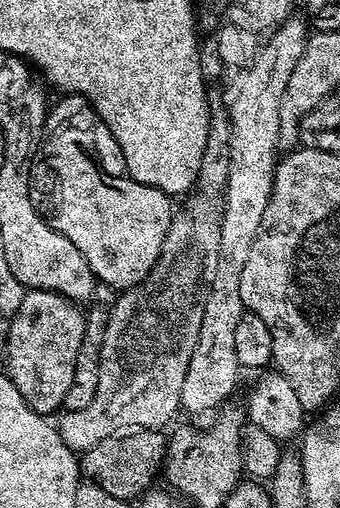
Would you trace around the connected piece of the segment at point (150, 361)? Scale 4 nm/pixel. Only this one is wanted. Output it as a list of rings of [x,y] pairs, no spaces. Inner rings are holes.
[[[205,195],[202,199],[197,199],[194,203],[191,203],[187,207],[187,212],[184,215],[176,214],[174,218],[171,220],[171,228],[169,229],[169,233],[165,237],[165,241],[163,242],[163,252],[159,255],[159,260],[153,265],[153,269],[148,273],[148,275],[135,287],[128,287],[126,290],[122,292],[116,298],[113,306],[110,308],[108,317],[107,317],[107,328],[105,329],[105,337],[103,338],[103,344],[101,345],[101,353],[99,354],[99,380],[97,381],[97,393],[93,396],[93,401],[89,401],[89,405],[85,405],[85,409],[77,409],[76,411],[66,412],[62,417],[63,420],[58,420],[57,426],[59,428],[59,436],[63,438],[65,441],[65,445],[69,450],[82,453],[84,451],[88,451],[89,449],[93,449],[93,445],[97,445],[101,441],[105,441],[106,439],[112,438],[120,433],[126,432],[128,429],[163,429],[166,428],[166,423],[170,421],[171,418],[174,417],[175,414],[180,414],[181,411],[181,385],[185,385],[185,369],[189,369],[189,357],[193,357],[193,345],[197,345],[197,333],[201,333],[201,313],[203,312],[203,306],[205,305],[205,301],[207,300],[207,289],[211,285],[211,278],[213,277],[213,269],[217,265],[217,249],[221,245],[221,229],[219,228],[219,219],[217,218],[217,213],[213,210],[209,209],[213,205],[209,196]]]

